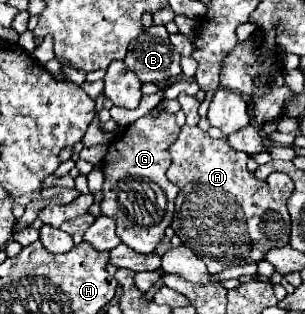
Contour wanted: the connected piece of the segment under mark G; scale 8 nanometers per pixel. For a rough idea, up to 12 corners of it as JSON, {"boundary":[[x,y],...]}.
{"boundary":[[154,110],[102,164],[102,214],[154,252],[178,188],[166,178],[180,128]]}

